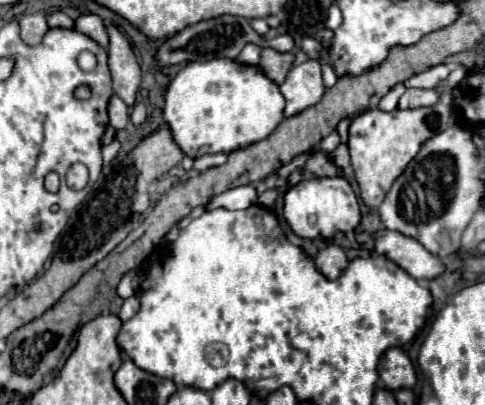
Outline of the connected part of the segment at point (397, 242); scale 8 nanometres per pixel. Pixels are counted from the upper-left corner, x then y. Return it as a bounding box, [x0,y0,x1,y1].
[373,232,445,280]

